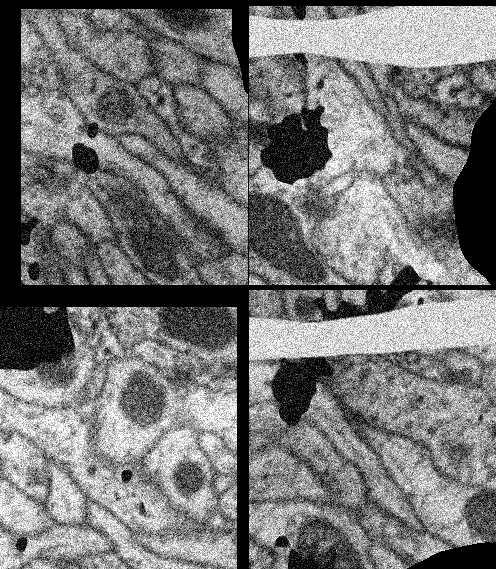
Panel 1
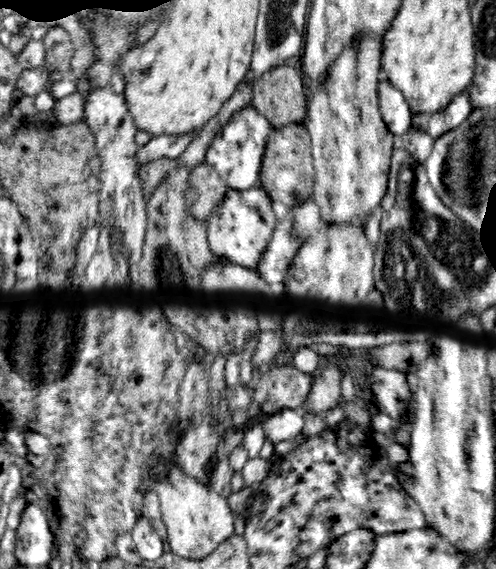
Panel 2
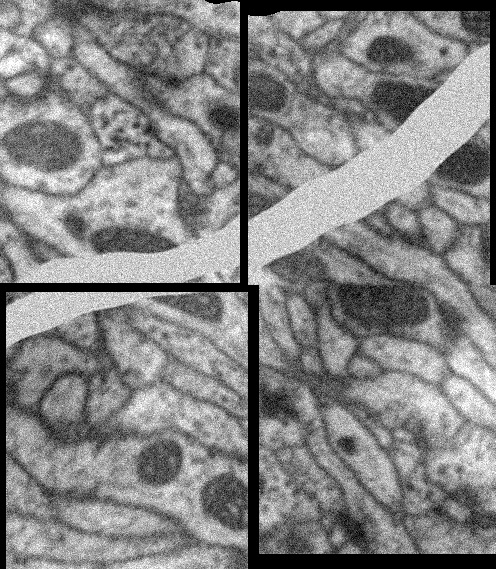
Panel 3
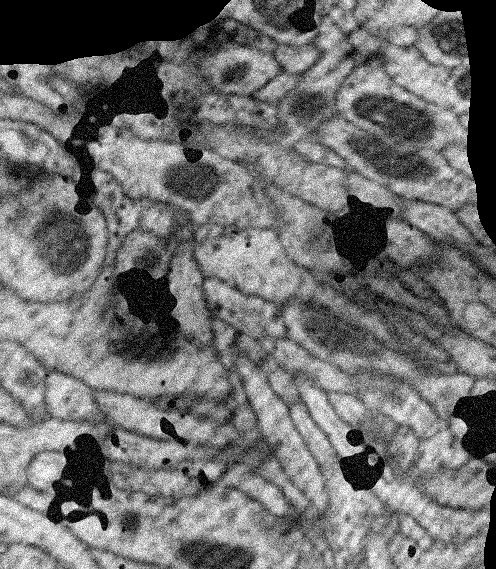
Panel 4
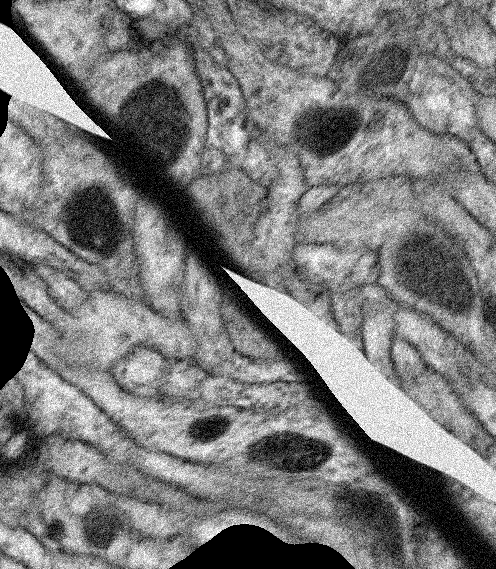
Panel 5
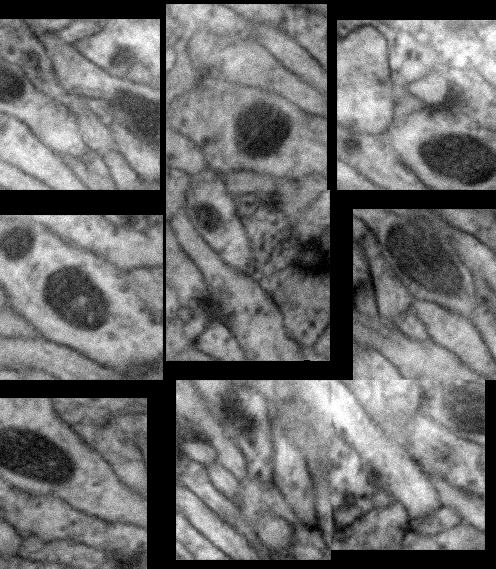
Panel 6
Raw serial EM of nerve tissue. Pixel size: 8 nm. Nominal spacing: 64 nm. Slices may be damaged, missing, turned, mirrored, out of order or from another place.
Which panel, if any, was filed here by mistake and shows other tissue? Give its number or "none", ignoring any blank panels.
2

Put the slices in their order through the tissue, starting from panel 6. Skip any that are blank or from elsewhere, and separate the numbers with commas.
6, 3, 5, 4, 1

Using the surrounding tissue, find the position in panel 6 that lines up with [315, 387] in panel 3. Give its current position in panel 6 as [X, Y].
[371, 341]

